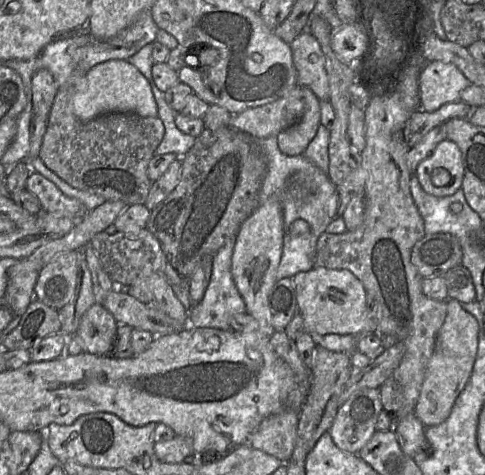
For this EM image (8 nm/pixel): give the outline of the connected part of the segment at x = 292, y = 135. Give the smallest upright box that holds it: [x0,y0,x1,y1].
[277,87,320,156]

